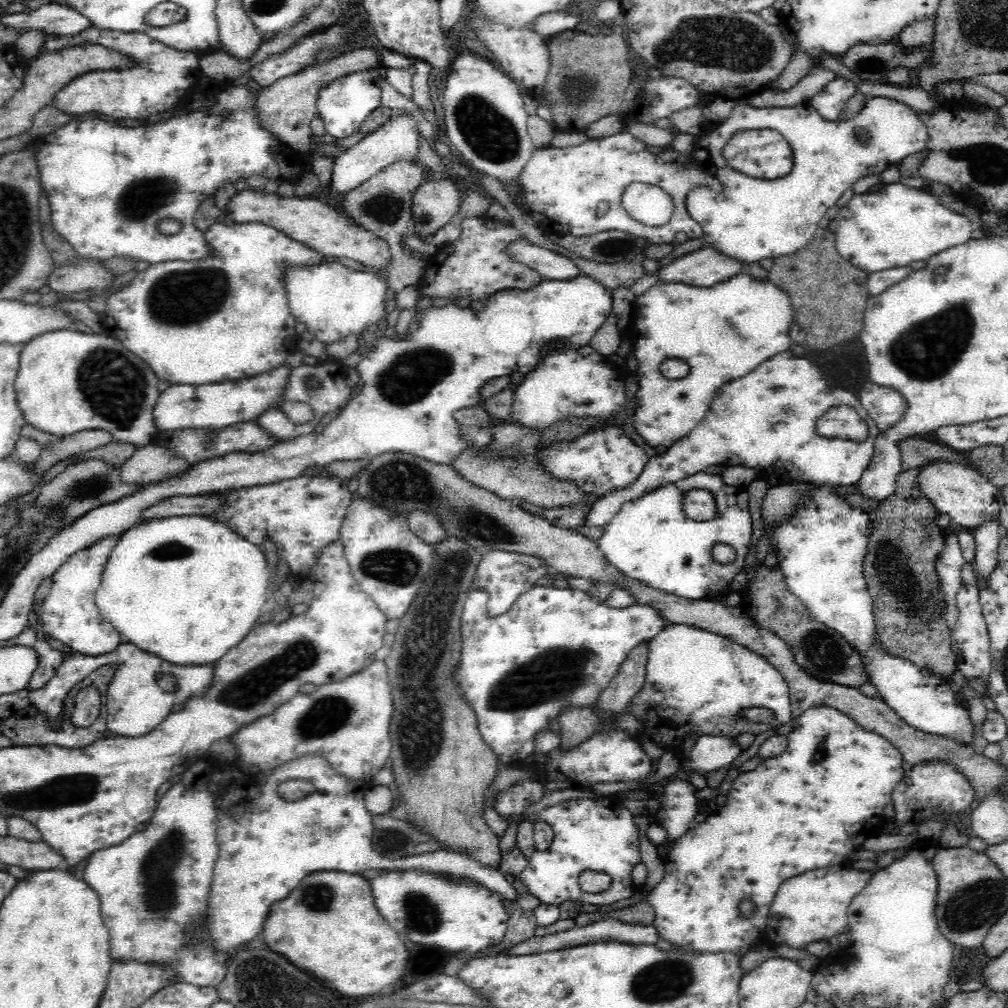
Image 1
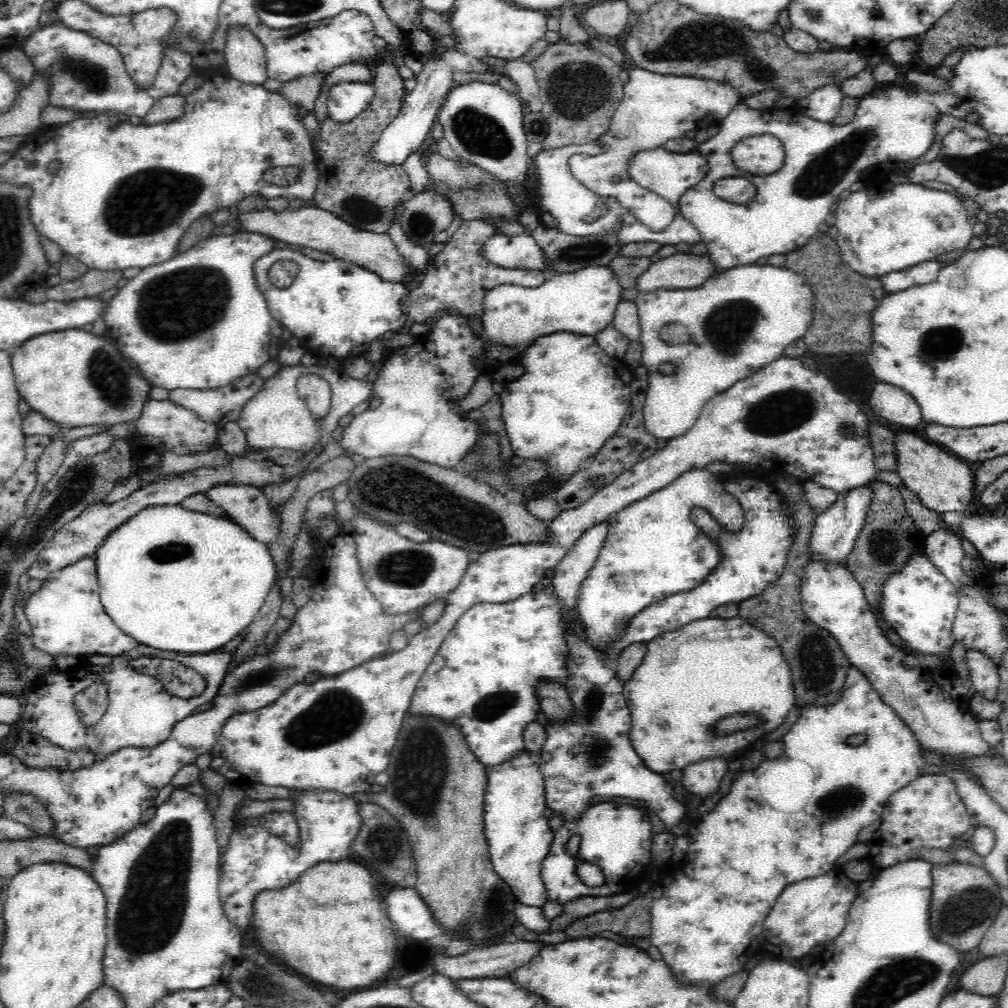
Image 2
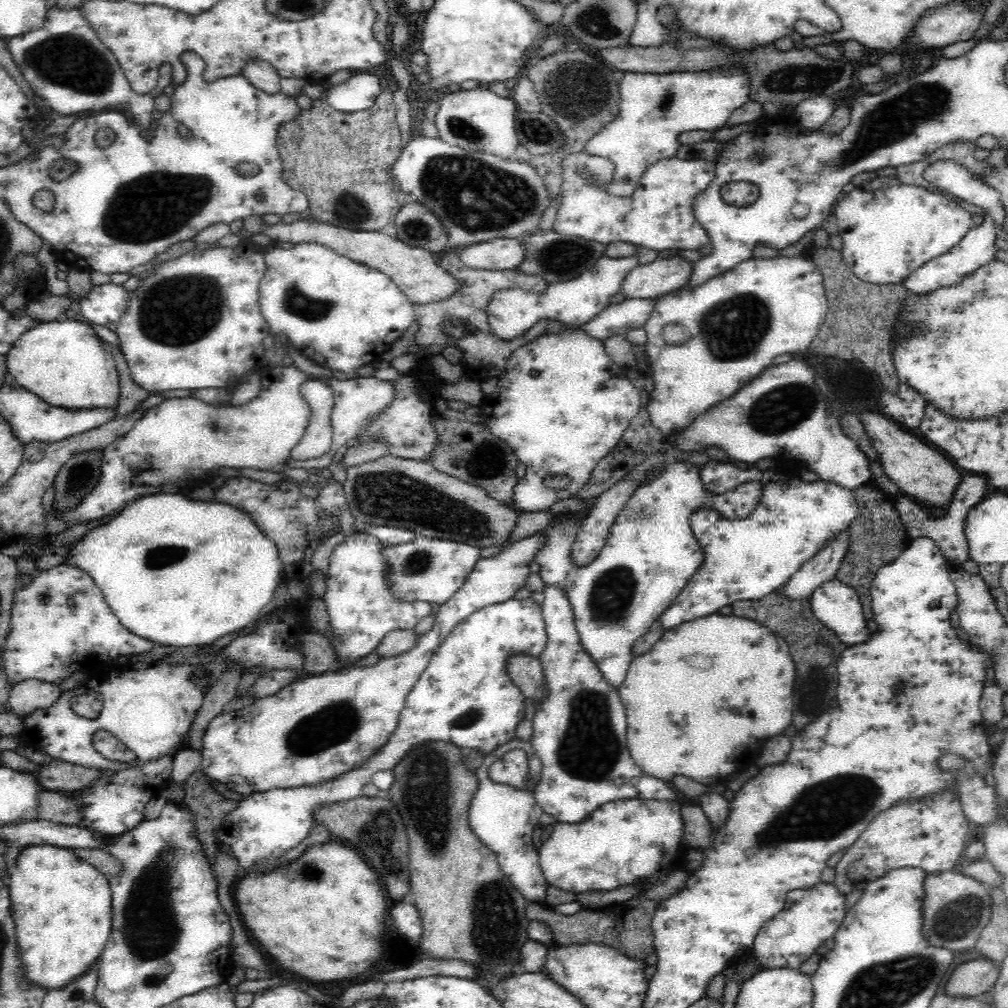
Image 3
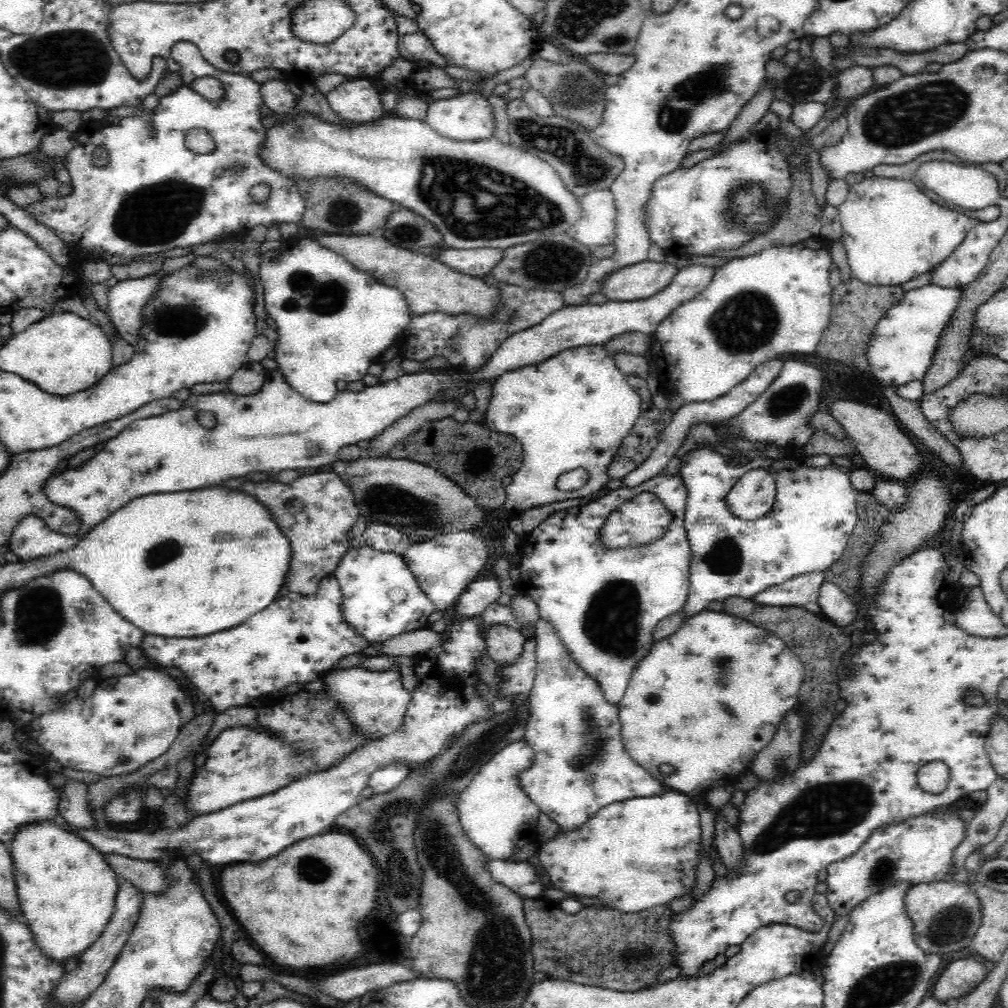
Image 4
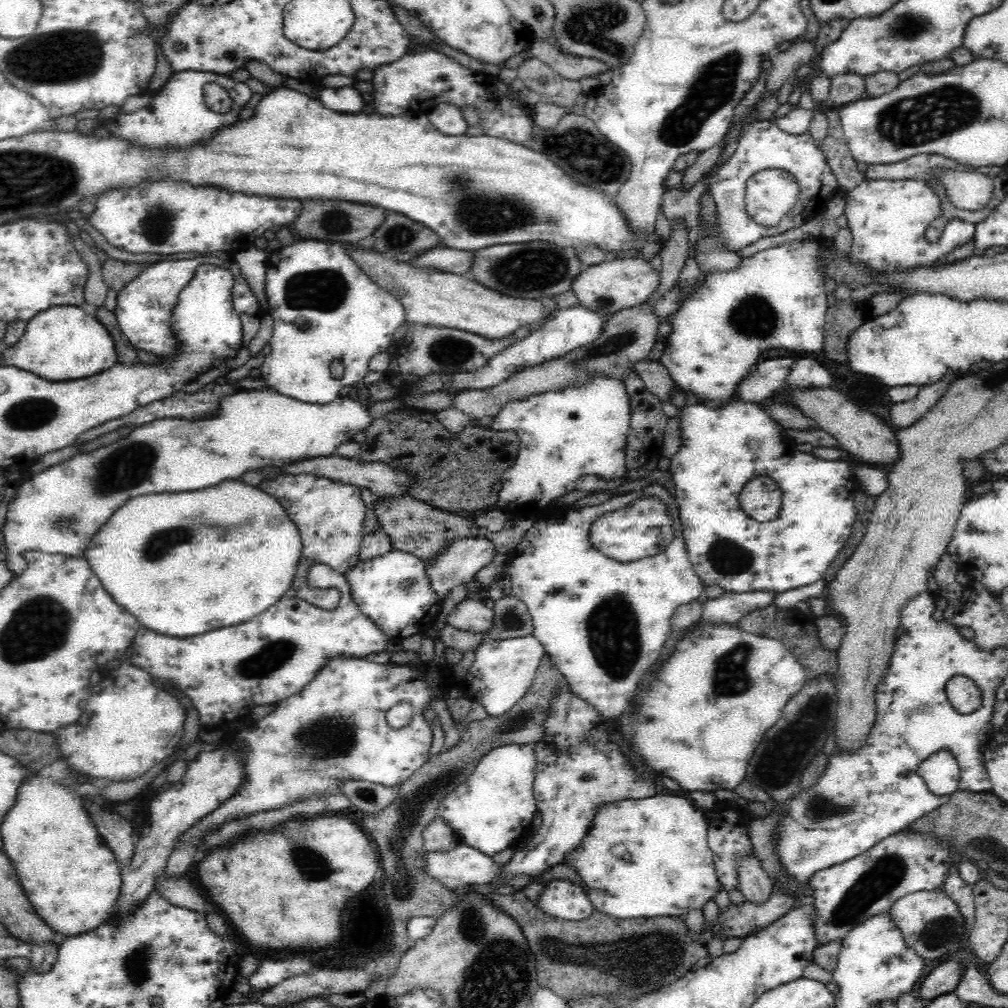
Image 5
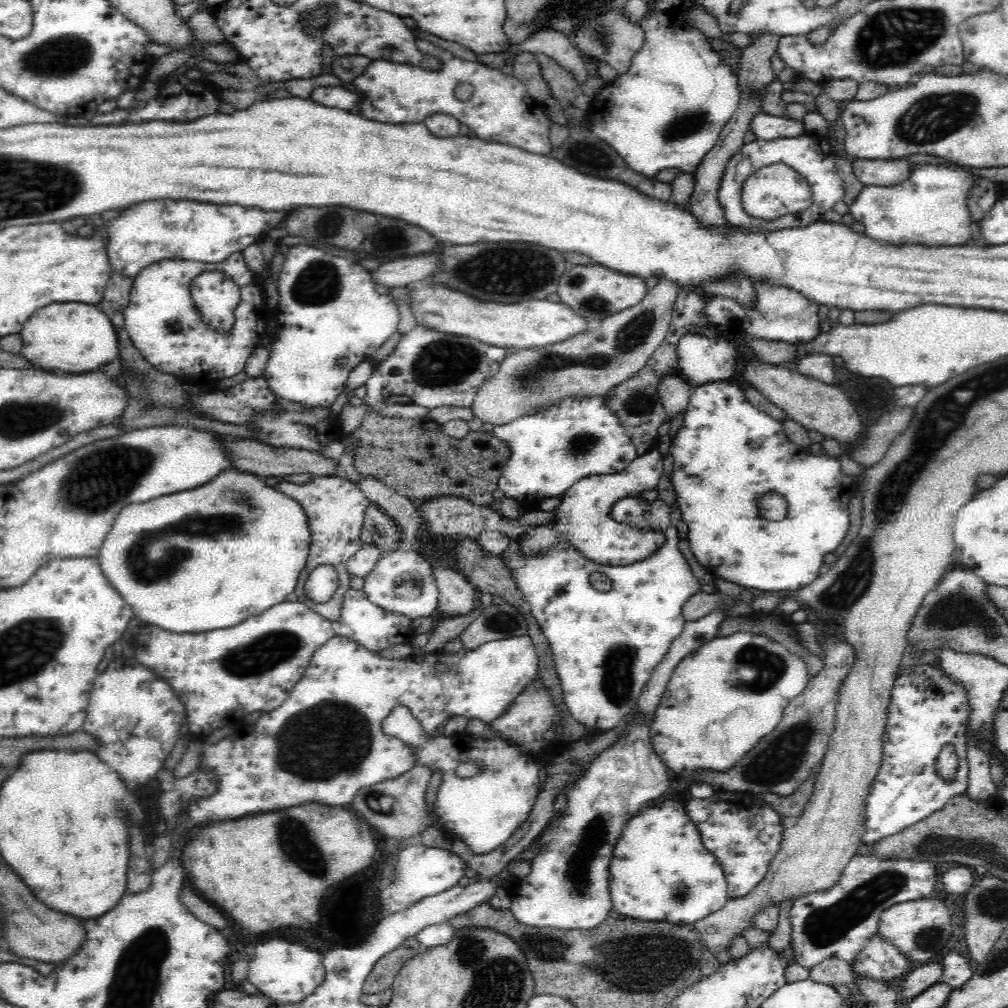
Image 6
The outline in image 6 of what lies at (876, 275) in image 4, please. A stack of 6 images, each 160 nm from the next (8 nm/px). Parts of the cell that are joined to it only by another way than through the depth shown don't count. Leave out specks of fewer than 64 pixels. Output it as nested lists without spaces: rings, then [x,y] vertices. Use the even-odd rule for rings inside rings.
[[[928,164],[912,170],[914,178],[904,180],[892,188],[866,185],[849,206],[856,222],[866,226],[866,236],[884,244],[924,244],[924,246],[954,246],[970,242],[970,209],[967,198],[974,188],[972,174],[962,166],[934,166]]]

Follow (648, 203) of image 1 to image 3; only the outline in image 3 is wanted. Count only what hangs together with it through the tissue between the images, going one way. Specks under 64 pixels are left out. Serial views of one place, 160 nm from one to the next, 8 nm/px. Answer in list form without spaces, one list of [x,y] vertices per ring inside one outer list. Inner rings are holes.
[[[737,62],[694,72],[624,73],[619,82],[618,114],[585,146],[590,156],[608,158],[614,164],[608,194],[629,197],[641,184],[643,172],[660,159],[676,157],[679,136],[693,130],[717,130],[734,110],[749,100],[747,72]]]

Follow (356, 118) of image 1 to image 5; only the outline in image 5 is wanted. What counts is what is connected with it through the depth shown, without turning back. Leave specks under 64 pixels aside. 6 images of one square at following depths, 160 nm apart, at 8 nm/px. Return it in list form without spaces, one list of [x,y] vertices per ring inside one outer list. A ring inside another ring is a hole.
[[[353,85],[340,88],[322,86],[317,90],[317,98],[324,108],[348,115],[359,113],[364,106],[361,93]]]

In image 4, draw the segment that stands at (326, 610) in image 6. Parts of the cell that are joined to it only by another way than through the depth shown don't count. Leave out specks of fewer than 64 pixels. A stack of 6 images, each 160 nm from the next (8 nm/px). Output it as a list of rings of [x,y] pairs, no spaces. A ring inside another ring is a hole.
[[[322,469],[316,473],[302,475],[290,483],[272,482],[247,482],[240,488],[247,494],[251,494],[257,502],[263,504],[272,515],[272,520],[280,527],[281,532],[291,544],[291,561],[285,576],[285,585],[289,592],[295,592],[302,596],[315,595],[320,581],[328,575],[332,575],[343,557],[350,548],[348,532],[357,524],[360,518],[360,509],[353,498],[352,489],[338,476],[338,473],[328,469]]]

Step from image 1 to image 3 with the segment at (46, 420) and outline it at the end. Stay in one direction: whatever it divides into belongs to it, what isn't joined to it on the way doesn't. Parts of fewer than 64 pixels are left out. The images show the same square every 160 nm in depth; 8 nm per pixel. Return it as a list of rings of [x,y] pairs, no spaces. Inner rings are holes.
[[[61,317],[57,320],[40,322],[22,332],[12,348],[5,354],[8,372],[16,379],[20,387],[34,393],[52,407],[64,409],[96,409],[119,405],[119,378],[112,358],[111,345],[103,341],[93,325],[78,319]]]

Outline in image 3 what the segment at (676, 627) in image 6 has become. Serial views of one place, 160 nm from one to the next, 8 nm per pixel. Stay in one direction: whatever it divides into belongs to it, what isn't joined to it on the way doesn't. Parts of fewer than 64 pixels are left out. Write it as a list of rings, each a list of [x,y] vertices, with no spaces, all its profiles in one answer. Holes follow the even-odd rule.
[[[686,461],[674,462],[674,464],[666,464],[664,472],[654,476],[648,484],[640,486],[624,504],[615,519],[615,525],[611,527],[610,534],[606,538],[606,544],[590,564],[574,567],[571,562],[572,545],[576,540],[578,529],[585,521],[585,519],[580,519],[578,514],[556,516],[556,520],[550,526],[540,530],[544,537],[544,546],[534,554],[532,561],[540,566],[538,574],[544,582],[544,588],[552,585],[564,591],[572,607],[572,619],[578,631],[580,645],[596,662],[600,673],[604,679],[608,680],[608,683],[612,684],[612,687],[619,690],[619,686],[622,686],[625,681],[629,666],[635,657],[632,652],[634,641],[656,626],[659,616],[672,604],[673,600],[676,600],[692,574],[696,572],[696,568],[702,564],[702,549],[690,528],[691,515],[696,508],[707,506],[712,510],[717,510],[723,519],[748,519],[760,506],[765,491],[760,480],[748,480],[724,494],[710,495],[702,487],[698,465]]]

